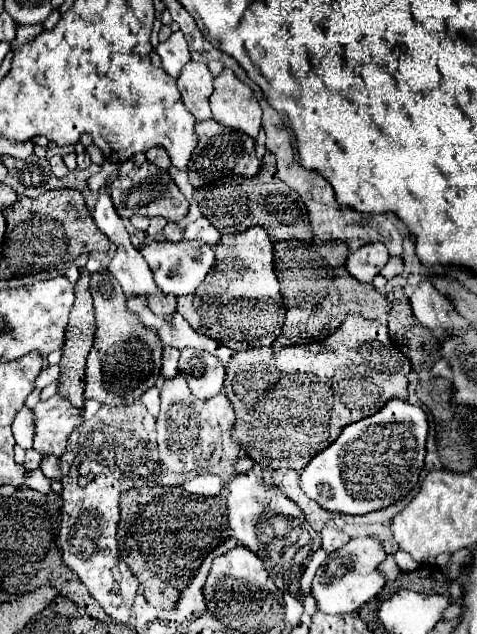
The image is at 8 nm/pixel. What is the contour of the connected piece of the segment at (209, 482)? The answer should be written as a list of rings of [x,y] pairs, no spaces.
[[[197,475],[195,479],[187,481],[183,485],[183,489],[187,493],[195,493],[195,495],[205,495],[205,497],[215,497],[223,491],[223,481],[217,475]]]

